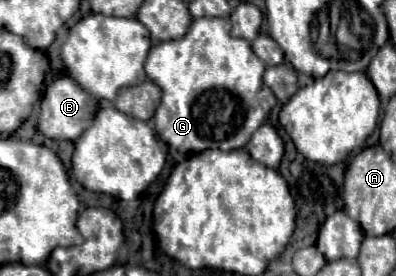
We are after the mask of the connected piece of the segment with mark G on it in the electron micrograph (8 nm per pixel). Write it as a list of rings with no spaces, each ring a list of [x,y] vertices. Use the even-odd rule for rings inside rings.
[[[195,18],[193,24],[191,24],[191,28],[189,28],[189,32],[183,38],[161,42],[161,44],[157,44],[157,46],[153,46],[149,50],[149,56],[147,56],[147,62],[145,62],[145,72],[147,72],[149,80],[153,80],[161,88],[161,92],[163,92],[161,94],[161,104],[159,104],[155,116],[153,116],[153,126],[155,126],[157,136],[165,144],[169,144],[171,148],[175,148],[179,152],[203,152],[203,150],[209,150],[209,148],[219,148],[219,150],[237,150],[237,148],[243,148],[249,142],[251,134],[267,120],[271,108],[277,104],[273,92],[263,83],[265,64],[253,54],[251,44],[247,40],[243,40],[243,38],[231,38],[229,32],[231,32],[231,20],[229,18]]]

